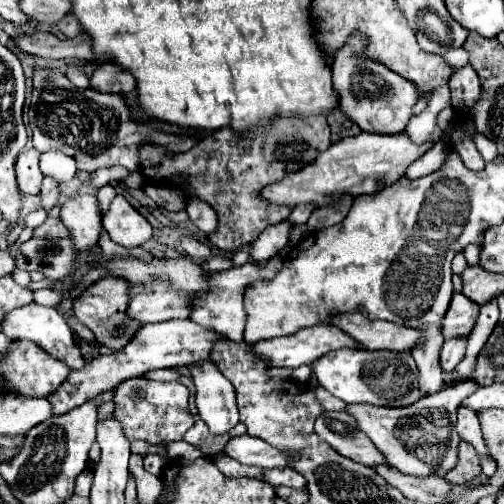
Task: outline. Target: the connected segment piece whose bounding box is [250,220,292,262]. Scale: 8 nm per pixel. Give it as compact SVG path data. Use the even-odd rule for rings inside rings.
M288 220L268 226L268 228L258 236L258 240L252 244L250 256L252 256L256 262L264 262L264 260L276 256L276 254L286 246L288 236L290 236L290 230L292 230L292 224L290 224Z

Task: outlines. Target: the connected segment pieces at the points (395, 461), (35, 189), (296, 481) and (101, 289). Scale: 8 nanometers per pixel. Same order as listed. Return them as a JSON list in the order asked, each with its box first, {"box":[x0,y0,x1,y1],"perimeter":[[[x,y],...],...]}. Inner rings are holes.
[{"box":[350,382,476,478],"perimeter":[[[460,382],[454,388],[444,388],[434,396],[428,396],[406,408],[376,408],[370,404],[350,404],[352,414],[360,430],[374,442],[374,446],[386,456],[386,460],[408,476],[440,476],[444,478],[458,460],[460,436],[456,432],[456,412],[460,402],[476,392],[474,382]]]},{"box":[16,148,42,194],"perimeter":[[[34,148],[24,150],[18,160],[16,160],[16,174],[18,174],[18,186],[22,194],[38,194],[40,186],[42,186],[42,172],[38,168],[38,158],[40,152]]]},{"box":[262,468,306,488],"perimeter":[[[274,468],[274,470],[262,470],[262,482],[276,486],[290,486],[290,488],[306,488],[306,480],[302,474],[294,472],[292,468]]]},{"box":[74,276,142,350],"perimeter":[[[104,276],[98,282],[94,282],[90,288],[86,288],[78,300],[74,300],[74,314],[78,316],[78,320],[94,332],[98,344],[108,346],[112,350],[124,348],[132,340],[134,332],[138,332],[138,328],[142,326],[142,322],[130,320],[130,316],[126,316],[128,288],[130,288],[130,282],[122,278]]]}]

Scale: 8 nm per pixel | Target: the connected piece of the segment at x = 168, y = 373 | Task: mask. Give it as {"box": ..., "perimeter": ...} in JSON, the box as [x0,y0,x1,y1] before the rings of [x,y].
{"box":[144,370,180,382],"perimeter":[[[154,370],[154,372],[148,372],[144,374],[146,378],[150,380],[162,380],[162,382],[176,382],[180,378],[180,372],[178,370]]]}

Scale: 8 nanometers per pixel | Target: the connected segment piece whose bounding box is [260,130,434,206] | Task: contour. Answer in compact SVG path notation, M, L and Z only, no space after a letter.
M406 130L394 136L386 134L366 134L360 132L358 136L344 138L336 144L332 144L328 150L318 154L316 160L312 160L302 170L286 176L282 182L270 184L260 192L262 198L274 202L274 204L302 204L302 202L318 202L320 206L326 206L332 198L338 198L344 192L350 192L354 196L368 194L376 190L376 184L392 184L398 178L406 174L406 168L418 160L424 152L428 152L434 146L434 142L414 144Z

